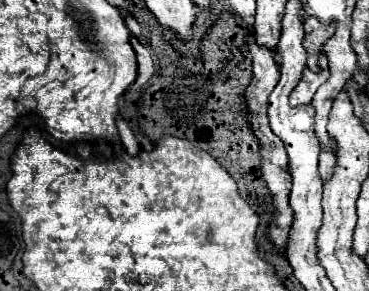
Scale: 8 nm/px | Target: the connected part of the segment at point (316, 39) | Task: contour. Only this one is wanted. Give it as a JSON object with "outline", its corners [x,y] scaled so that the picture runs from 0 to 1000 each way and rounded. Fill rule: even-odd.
{"outline":[[[832,58],[827,65],[827,168],[832,168],[832,230],[843,244],[864,244],[859,203],[870,182],[870,155],[908,113],[908,79],[870,79],[859,58]]]}

